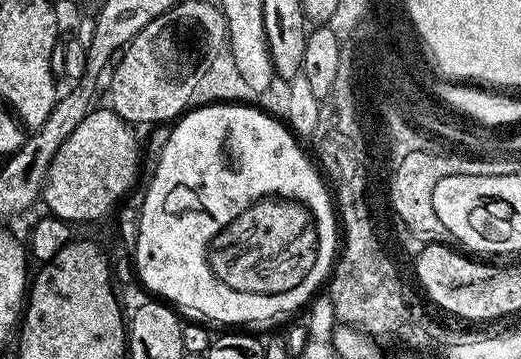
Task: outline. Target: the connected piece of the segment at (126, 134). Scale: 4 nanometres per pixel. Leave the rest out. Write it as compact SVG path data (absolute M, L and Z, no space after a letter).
M93 108L75 127L49 165L48 177L44 181L42 205L51 216L69 223L76 221L96 221L108 212L115 210L127 198L136 184L142 160L141 142L136 142L137 130L123 121L111 108Z

